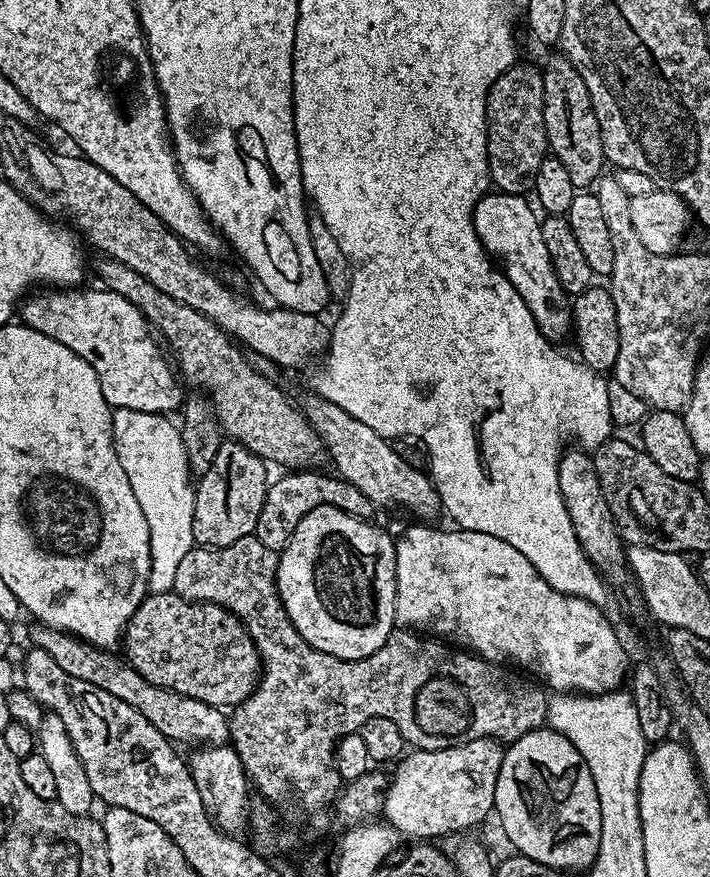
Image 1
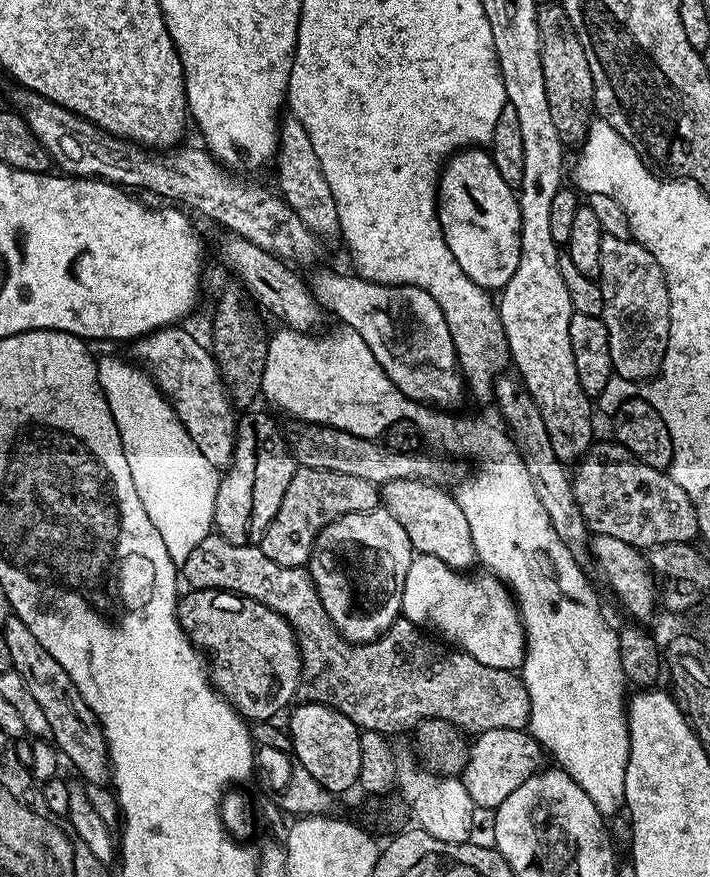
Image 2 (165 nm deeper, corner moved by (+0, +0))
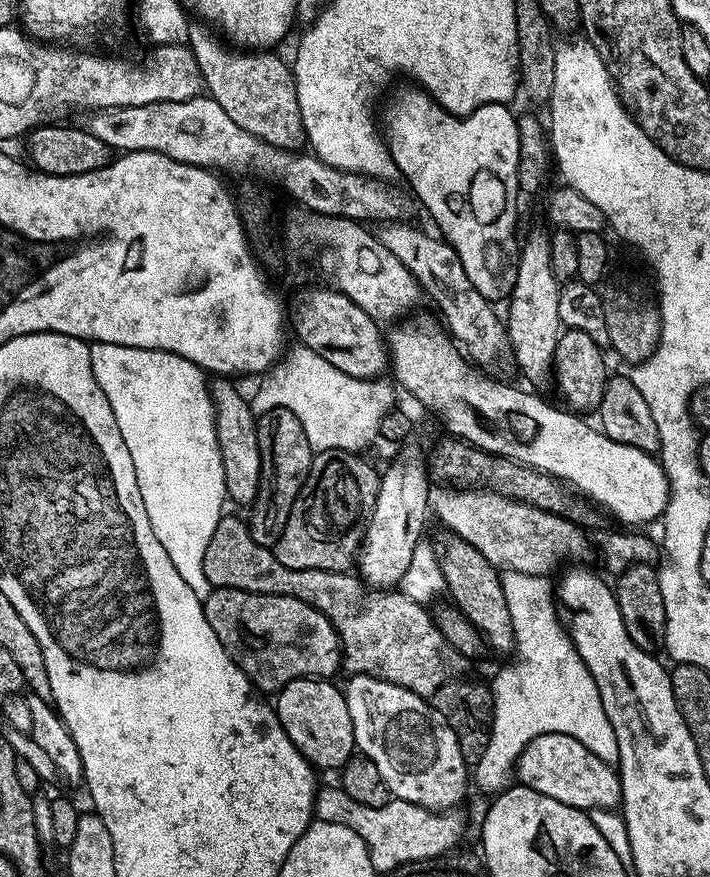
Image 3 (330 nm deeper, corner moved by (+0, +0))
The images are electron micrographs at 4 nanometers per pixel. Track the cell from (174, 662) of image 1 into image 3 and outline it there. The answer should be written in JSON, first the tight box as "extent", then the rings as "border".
{"extent":[203,588,341,694],"border":[[[213,588],[203,602],[206,622],[210,622],[214,634],[218,634],[218,642],[222,642],[222,646],[232,655],[232,661],[246,673],[261,693],[275,694],[295,680],[332,678],[336,671],[341,671],[340,636],[326,614],[322,614],[314,606],[293,596],[279,596],[273,592],[258,594],[237,588]]]}

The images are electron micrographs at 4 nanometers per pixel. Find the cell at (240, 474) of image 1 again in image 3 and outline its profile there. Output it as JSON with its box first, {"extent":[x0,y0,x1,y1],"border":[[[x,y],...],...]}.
{"extent":[247,408,314,549],"border":[[[275,408],[269,412],[259,413],[256,429],[258,430],[258,450],[262,458],[262,478],[256,500],[250,506],[252,520],[247,521],[248,533],[254,538],[254,542],[258,542],[258,546],[275,549],[278,538],[282,538],[282,530],[286,530],[286,518],[290,518],[290,510],[310,474],[314,453],[310,442],[306,442],[306,430],[302,430],[302,422],[298,422],[298,418],[290,414],[290,410]]]}

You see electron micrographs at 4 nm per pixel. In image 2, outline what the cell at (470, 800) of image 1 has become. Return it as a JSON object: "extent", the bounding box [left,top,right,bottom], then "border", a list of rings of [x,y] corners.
{"extent":[462,728,546,810],"border":[[[503,728],[479,733],[471,741],[468,761],[462,773],[473,805],[493,810],[499,808],[502,802],[506,802],[506,798],[510,798],[510,794],[514,794],[514,790],[518,790],[518,786],[522,786],[522,782],[526,782],[526,778],[541,771],[545,763],[543,760],[546,760],[546,753],[540,741],[523,728]]]}

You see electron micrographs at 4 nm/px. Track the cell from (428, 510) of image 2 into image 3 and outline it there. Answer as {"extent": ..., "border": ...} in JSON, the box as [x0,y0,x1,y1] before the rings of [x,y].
{"extent":[440,534,516,653],"border":[[[451,534],[445,535],[445,537],[444,552],[442,548],[440,556],[440,569],[444,574],[447,595],[452,595],[451,603],[480,631],[480,637],[483,638],[489,649],[511,653],[516,646],[514,622],[510,622],[510,609],[506,607],[506,594],[502,594],[501,573],[493,564],[486,562],[486,558],[482,558],[482,554],[478,554],[478,550],[474,550],[474,546],[470,546],[470,542]]]}

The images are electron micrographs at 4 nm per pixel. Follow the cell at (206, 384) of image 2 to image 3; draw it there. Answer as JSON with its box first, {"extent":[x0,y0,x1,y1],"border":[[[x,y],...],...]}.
{"extent":[211,378,262,506],"border":[[[228,378],[211,381],[212,401],[216,407],[216,433],[224,467],[224,490],[229,501],[251,506],[256,500],[262,478],[262,458],[258,450],[257,417],[251,403],[235,388]]]}

